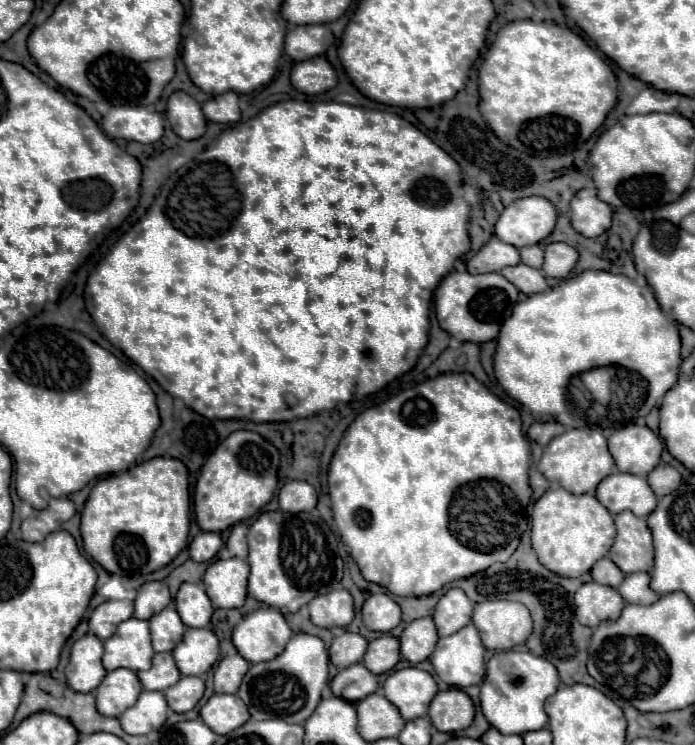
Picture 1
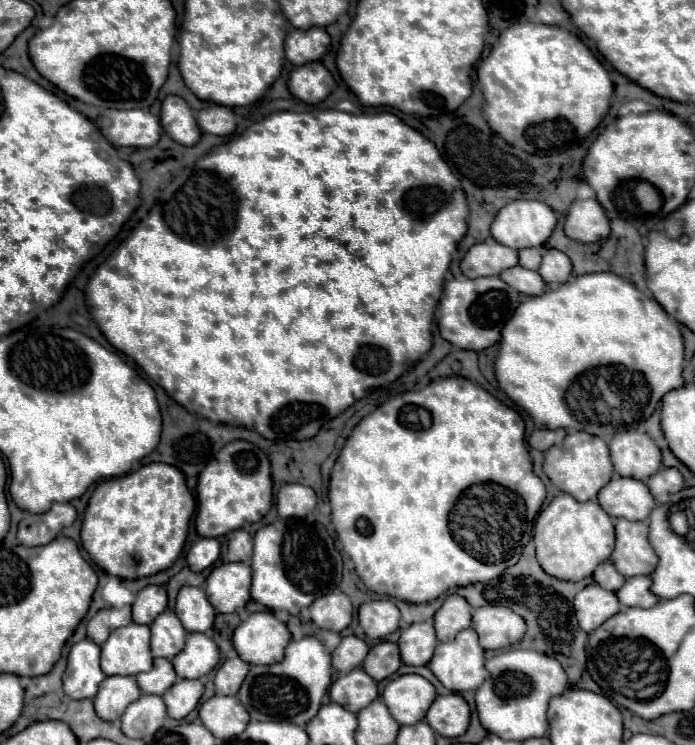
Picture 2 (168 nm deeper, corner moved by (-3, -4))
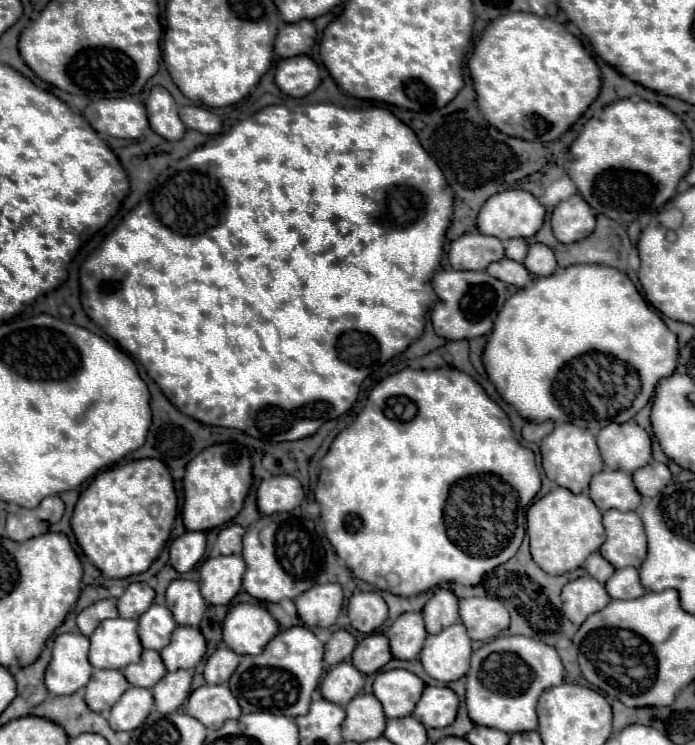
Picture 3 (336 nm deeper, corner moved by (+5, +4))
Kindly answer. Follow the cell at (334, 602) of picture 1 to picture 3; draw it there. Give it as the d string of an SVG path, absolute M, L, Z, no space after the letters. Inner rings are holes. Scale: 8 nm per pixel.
M316 584L308 592L296 596L294 604L304 624L328 628L336 622L342 610L342 600L340 584Z

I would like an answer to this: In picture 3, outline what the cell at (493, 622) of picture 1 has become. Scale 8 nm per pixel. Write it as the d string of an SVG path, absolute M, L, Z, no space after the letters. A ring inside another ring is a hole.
M498 598L460 600L460 618L472 640L490 640L510 624L508 610Z

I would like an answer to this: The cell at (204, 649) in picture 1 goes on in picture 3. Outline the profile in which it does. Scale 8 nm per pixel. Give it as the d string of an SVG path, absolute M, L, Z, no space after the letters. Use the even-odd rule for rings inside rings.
M178 626L176 632L172 632L170 644L160 652L164 666L168 672L180 670L180 668L196 668L196 664L206 654L206 640L198 628L184 628Z

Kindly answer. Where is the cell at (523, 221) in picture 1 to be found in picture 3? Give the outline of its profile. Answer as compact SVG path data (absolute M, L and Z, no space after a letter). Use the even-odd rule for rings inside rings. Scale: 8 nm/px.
M504 190L496 196L490 196L482 210L478 212L478 230L482 234L494 236L498 240L510 240L510 238L532 238L542 222L544 222L544 206L526 190Z

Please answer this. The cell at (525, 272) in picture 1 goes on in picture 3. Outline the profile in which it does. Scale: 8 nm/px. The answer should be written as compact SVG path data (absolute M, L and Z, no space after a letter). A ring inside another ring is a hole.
M508 258L492 262L488 266L488 274L496 276L504 284L514 284L514 286L520 286L520 288L526 286L532 280L530 272L520 262L514 262L514 260L508 260Z

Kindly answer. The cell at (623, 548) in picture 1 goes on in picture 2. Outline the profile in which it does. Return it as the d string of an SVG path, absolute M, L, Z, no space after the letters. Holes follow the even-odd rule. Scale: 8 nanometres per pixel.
M624 518L616 520L616 548L610 556L616 570L630 578L638 574L652 574L658 558L648 542L648 524L630 522Z

